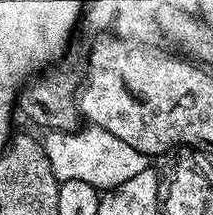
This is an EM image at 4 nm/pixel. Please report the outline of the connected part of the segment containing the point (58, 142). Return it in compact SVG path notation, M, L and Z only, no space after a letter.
M81 126L74 132L45 131L42 143L50 158L50 166L57 180L81 180L90 182L97 190L107 190L122 186L122 182L130 182L142 174L150 166L149 157L143 156L134 146L122 142L122 138L114 138L107 130Z

